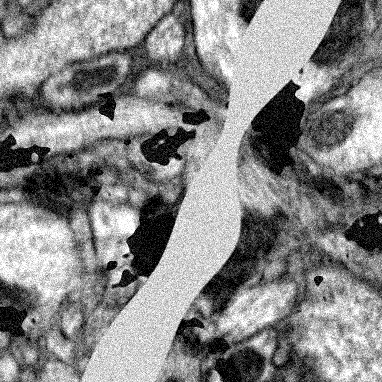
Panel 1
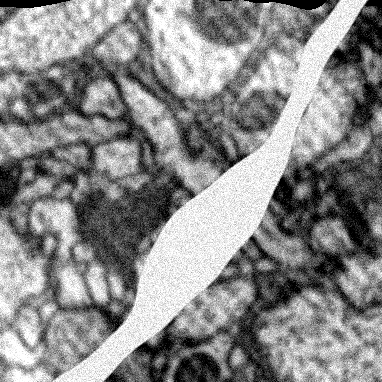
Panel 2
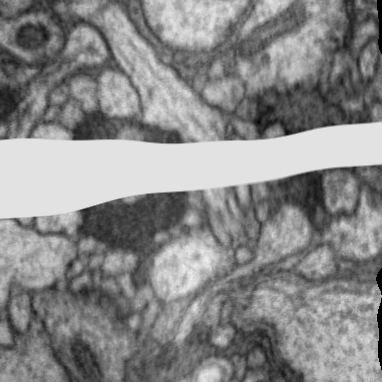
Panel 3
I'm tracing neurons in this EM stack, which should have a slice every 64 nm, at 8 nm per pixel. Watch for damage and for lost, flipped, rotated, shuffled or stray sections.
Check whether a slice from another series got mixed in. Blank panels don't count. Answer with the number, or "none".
none

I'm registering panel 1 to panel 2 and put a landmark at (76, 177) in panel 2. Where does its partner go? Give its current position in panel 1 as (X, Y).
(132, 174)

